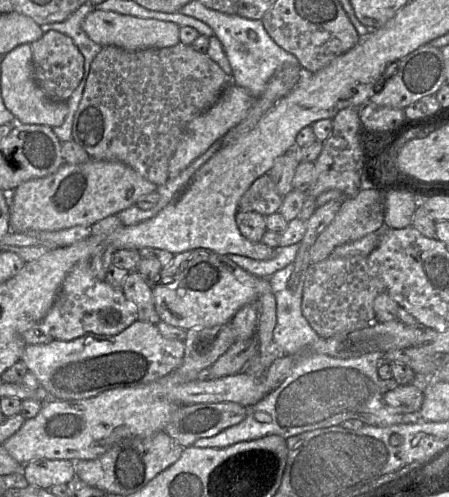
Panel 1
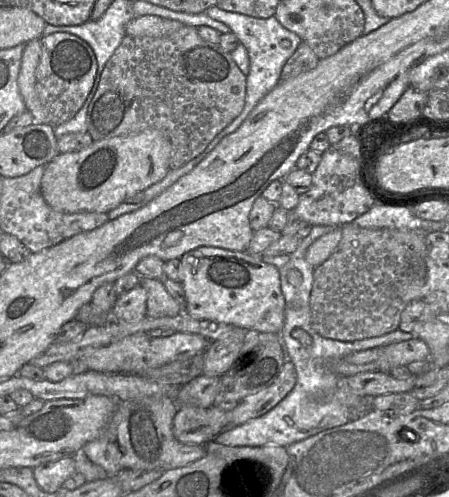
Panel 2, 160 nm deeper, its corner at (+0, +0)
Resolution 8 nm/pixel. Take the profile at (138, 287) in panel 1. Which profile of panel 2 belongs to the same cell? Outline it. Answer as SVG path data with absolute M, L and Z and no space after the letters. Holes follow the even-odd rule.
M141 277L139 285L147 292L145 317L173 317L183 312L183 305L167 292L161 281Z

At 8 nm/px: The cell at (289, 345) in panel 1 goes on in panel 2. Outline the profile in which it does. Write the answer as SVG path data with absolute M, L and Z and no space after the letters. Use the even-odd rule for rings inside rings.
M321 225L312 226L312 229L311 229L311 232L309 233L309 235L301 240L297 249L290 255L289 262L287 264L285 264L282 268L279 269L281 291L282 291L283 296L285 298L284 325L283 325L283 328L281 330L282 343L283 343L283 348L284 348L286 358L289 358L293 362L293 364L295 365L295 368L296 368L296 372L297 372L297 381L296 381L296 384L295 384L293 390L280 403L278 403L273 409L271 409L266 414L264 414L260 417L251 419L251 420L241 424L241 425L237 425L237 426L233 426L233 427L226 427L223 431L221 431L214 438L214 441L216 441L217 443L225 445L225 446L281 445L281 446L287 447L288 445L292 444L293 442L305 439L305 438L307 438L311 435L314 435L320 431L323 431L323 430L326 430L329 428L333 428L336 426L340 426L340 425L343 425L343 424L349 422L350 421L351 408L352 407L366 407L366 399L372 399L372 398L365 398L365 397L362 397L362 396L359 396L358 394L356 394L349 387L348 382L347 382L347 377L337 375L337 374L333 373L332 371L330 371L327 368L327 363L329 363L333 360L340 359L340 358L347 356L347 355L354 353L354 352L359 352L359 351L363 351L363 350L367 350L367 349L371 349L371 348L384 347L384 346L387 346L389 344L399 343L399 342L403 342L403 341L410 340L410 339L414 338L414 334L412 332L404 332L398 328L395 331L392 331L390 333L387 333L387 334L384 334L381 336L345 342L345 341L339 341L339 340L325 338L314 330L314 328L312 327L312 323L311 323L311 309L310 309L310 294L311 294L311 290L312 290L312 286L313 286L314 267L307 262L306 252L307 252L308 248L310 247L310 245L312 245L318 238L327 234L328 232L332 231L333 229L334 228L328 227L328 226L321 226Z

